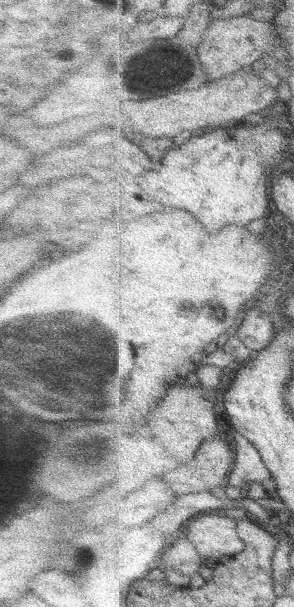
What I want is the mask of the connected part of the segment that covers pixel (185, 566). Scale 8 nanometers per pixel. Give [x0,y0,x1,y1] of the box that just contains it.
[160,537,207,576]

